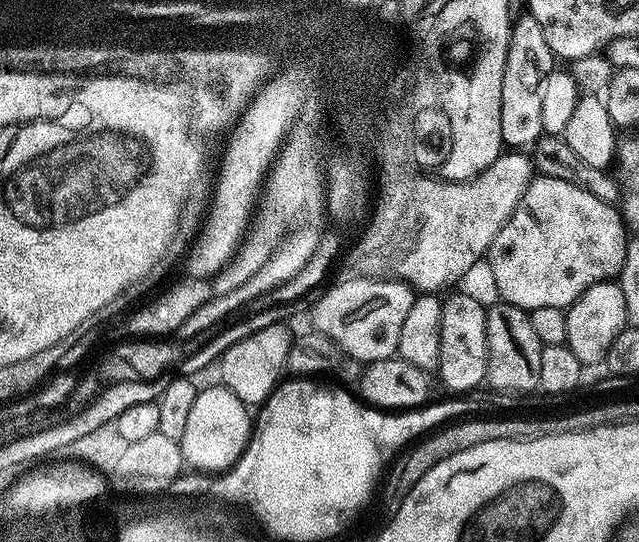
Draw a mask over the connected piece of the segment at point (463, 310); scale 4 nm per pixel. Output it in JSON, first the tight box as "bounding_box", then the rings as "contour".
{"bounding_box":[437,293,487,395],"contour":[[[455,293],[451,298],[443,301],[441,311],[441,355],[439,356],[439,368],[437,376],[443,380],[447,389],[452,389],[452,394],[467,395],[470,389],[481,386],[487,379],[487,310],[484,302],[470,297],[467,293]]]}

